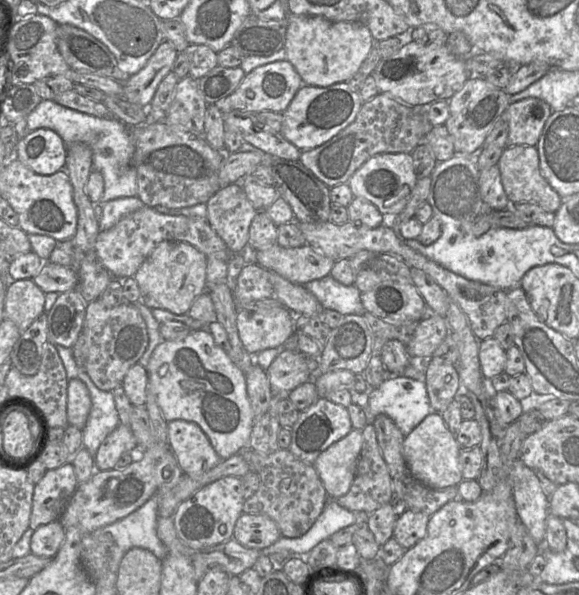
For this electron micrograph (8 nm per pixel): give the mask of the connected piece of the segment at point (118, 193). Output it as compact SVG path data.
M42 99L36 108L26 117L30 131L45 128L55 131L68 146L77 143L87 145L92 151L92 170L99 172L104 180L104 191L99 203L102 205L102 216L99 230L112 228L126 215L146 206L137 197L137 175L131 166L135 144L129 127L114 117L99 118L67 108L53 100Z

